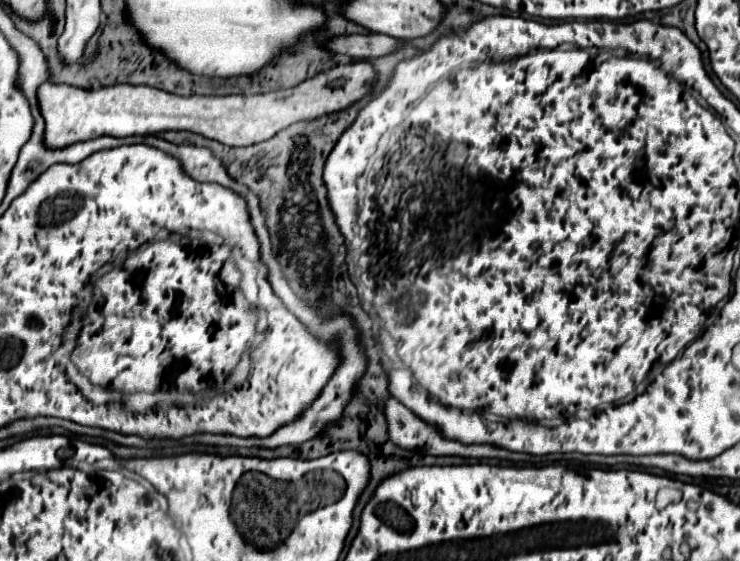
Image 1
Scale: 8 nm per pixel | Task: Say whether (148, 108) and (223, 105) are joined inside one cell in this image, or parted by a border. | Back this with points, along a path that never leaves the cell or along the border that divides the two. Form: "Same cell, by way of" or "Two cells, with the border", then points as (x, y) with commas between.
Same cell, by way of (185, 110)

